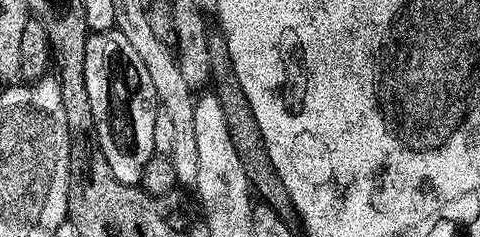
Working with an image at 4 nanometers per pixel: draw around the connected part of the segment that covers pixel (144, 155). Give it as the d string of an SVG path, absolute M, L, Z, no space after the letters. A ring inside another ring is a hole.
M116 28L103 33L91 33L85 43L85 91L89 91L89 107L93 107L95 139L109 163L109 171L121 183L139 185L143 179L145 163L156 156L153 147L153 123L157 112L157 100L153 82L145 63L137 55L136 48Z

